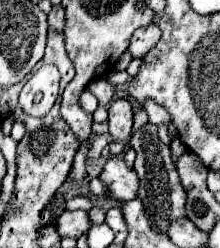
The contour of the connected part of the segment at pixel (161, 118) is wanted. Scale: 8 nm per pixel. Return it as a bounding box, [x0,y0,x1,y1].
[141,100,169,124]

